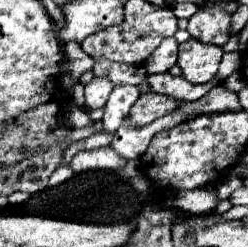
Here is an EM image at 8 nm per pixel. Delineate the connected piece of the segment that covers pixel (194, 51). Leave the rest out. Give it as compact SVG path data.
M189 38L187 42L179 44L179 60L177 64L183 70L183 78L193 84L209 82L219 68L223 50L213 44L203 44L197 38Z

